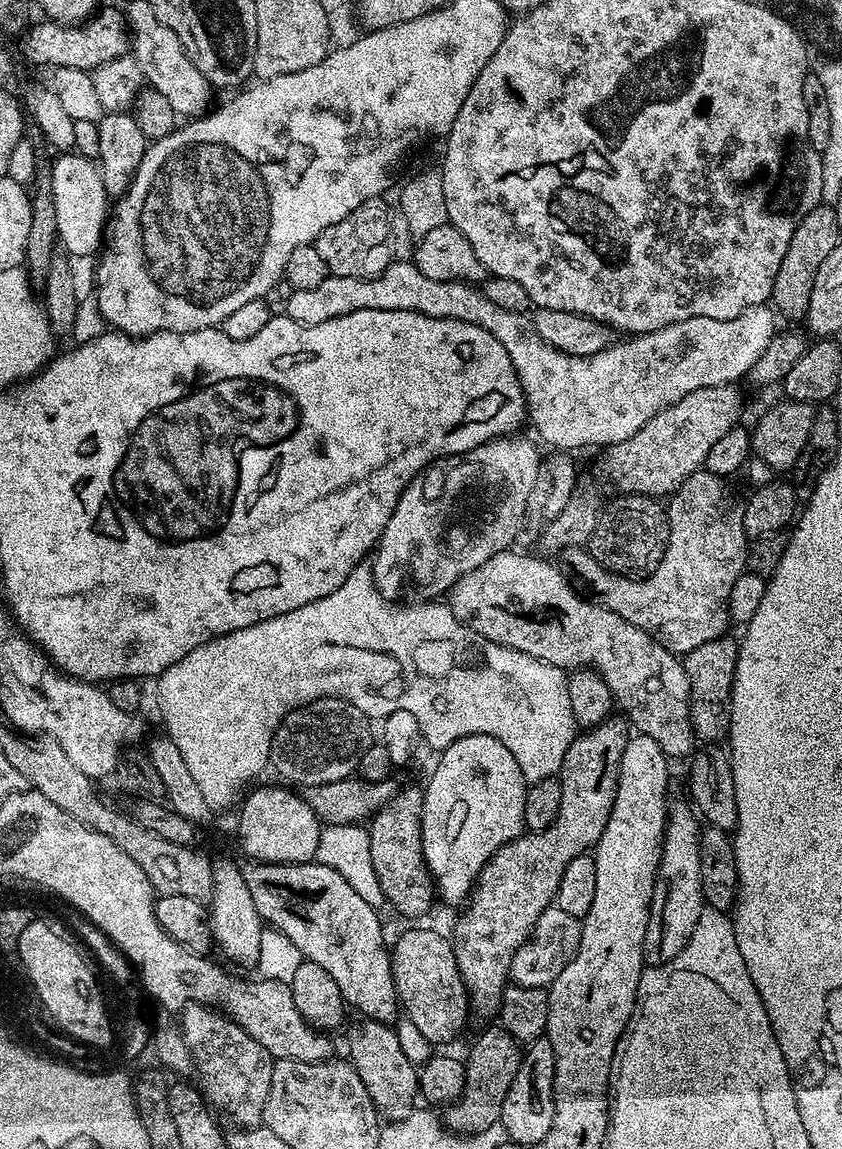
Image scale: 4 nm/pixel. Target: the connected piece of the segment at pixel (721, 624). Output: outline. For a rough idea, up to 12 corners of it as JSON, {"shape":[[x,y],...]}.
{"shape":[[707,470],[666,504],[649,575],[584,546],[559,567],[666,650],[723,637],[750,543],[741,501]]}

